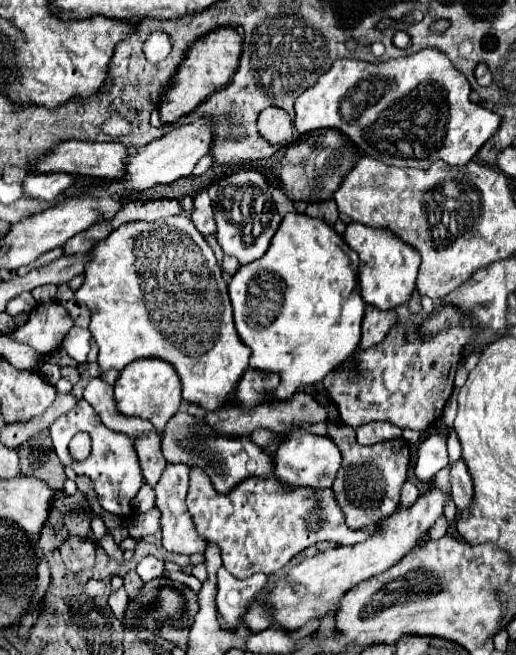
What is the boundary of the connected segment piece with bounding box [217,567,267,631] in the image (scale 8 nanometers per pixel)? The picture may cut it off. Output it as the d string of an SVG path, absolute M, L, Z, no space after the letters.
M225 567L217 571L219 593L217 593L217 609L219 615L225 619L229 631L235 631L241 623L243 615L247 613L249 603L263 591L267 585L267 575L255 573L249 579L233 577Z

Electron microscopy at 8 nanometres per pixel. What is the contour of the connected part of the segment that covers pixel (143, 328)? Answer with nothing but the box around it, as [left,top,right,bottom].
[75,213,251,411]

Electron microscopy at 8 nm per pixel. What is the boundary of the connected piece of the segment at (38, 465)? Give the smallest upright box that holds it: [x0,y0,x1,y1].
[19,431,67,491]

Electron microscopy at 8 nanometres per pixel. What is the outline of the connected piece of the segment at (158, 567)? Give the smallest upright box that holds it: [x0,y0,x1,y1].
[139,555,165,581]

